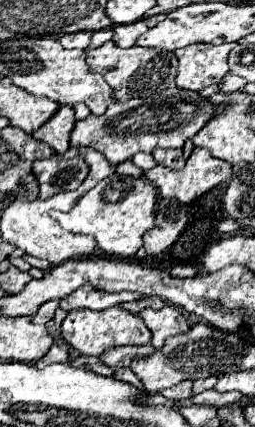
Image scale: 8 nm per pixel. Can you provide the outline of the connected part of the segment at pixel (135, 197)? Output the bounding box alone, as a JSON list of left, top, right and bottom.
[53,175,157,257]

